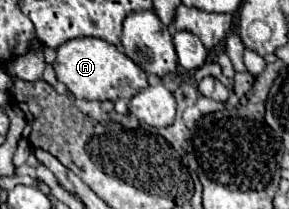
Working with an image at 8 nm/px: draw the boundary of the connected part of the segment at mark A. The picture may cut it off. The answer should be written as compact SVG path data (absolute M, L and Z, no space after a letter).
M94 37L70 39L68 43L60 45L58 57L52 67L56 71L58 81L62 81L74 97L86 99L86 101L130 99L138 91L148 87L146 73L132 59L128 59L114 45L110 45L102 39L94 39Z

